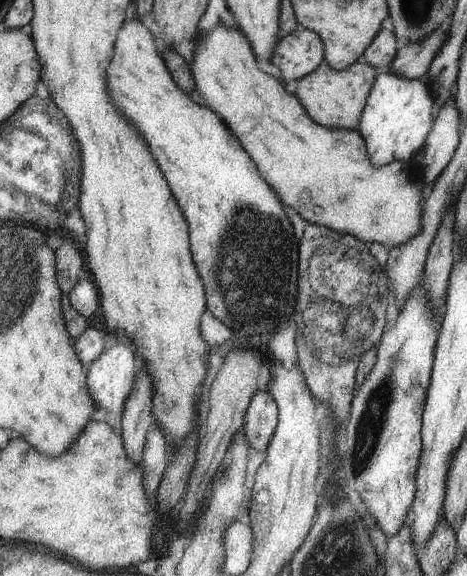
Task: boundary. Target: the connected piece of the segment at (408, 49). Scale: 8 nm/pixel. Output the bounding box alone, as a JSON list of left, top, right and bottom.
[388,23,447,80]

